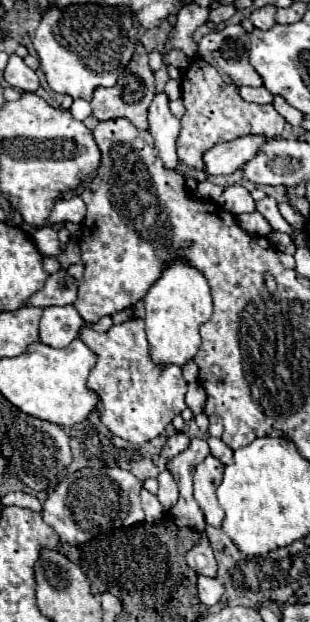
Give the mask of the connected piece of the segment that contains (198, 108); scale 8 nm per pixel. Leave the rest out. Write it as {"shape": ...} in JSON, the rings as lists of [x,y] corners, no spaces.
{"shape":[[[192,57],[188,69],[182,77],[182,99],[186,105],[186,115],[182,117],[182,129],[176,139],[178,157],[194,169],[202,169],[202,153],[216,143],[232,141],[244,135],[260,135],[266,139],[274,139],[282,133],[286,121],[272,105],[256,105],[246,103],[238,89],[226,85],[220,73],[206,63],[202,57]]]}

